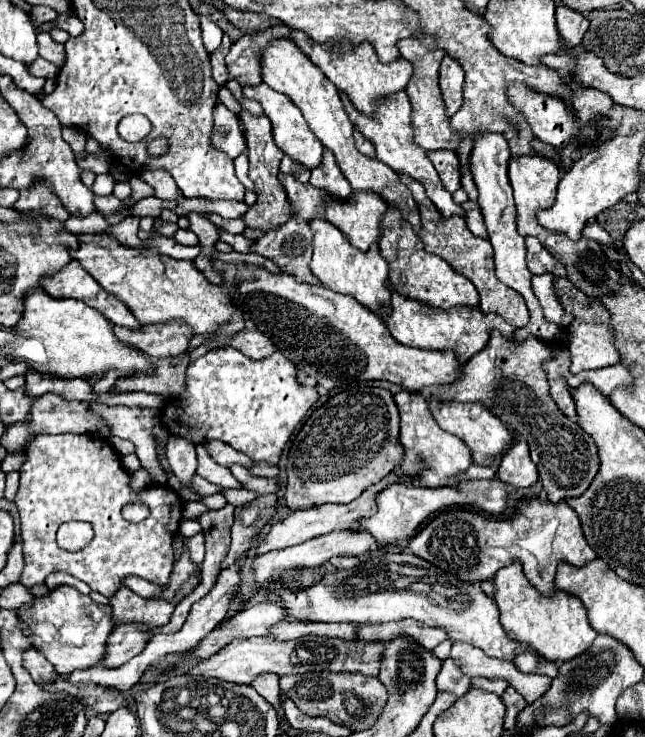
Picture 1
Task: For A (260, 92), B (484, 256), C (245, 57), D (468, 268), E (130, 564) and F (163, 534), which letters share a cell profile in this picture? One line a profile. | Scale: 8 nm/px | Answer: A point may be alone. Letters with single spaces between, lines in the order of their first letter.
A
B D
C
E F

